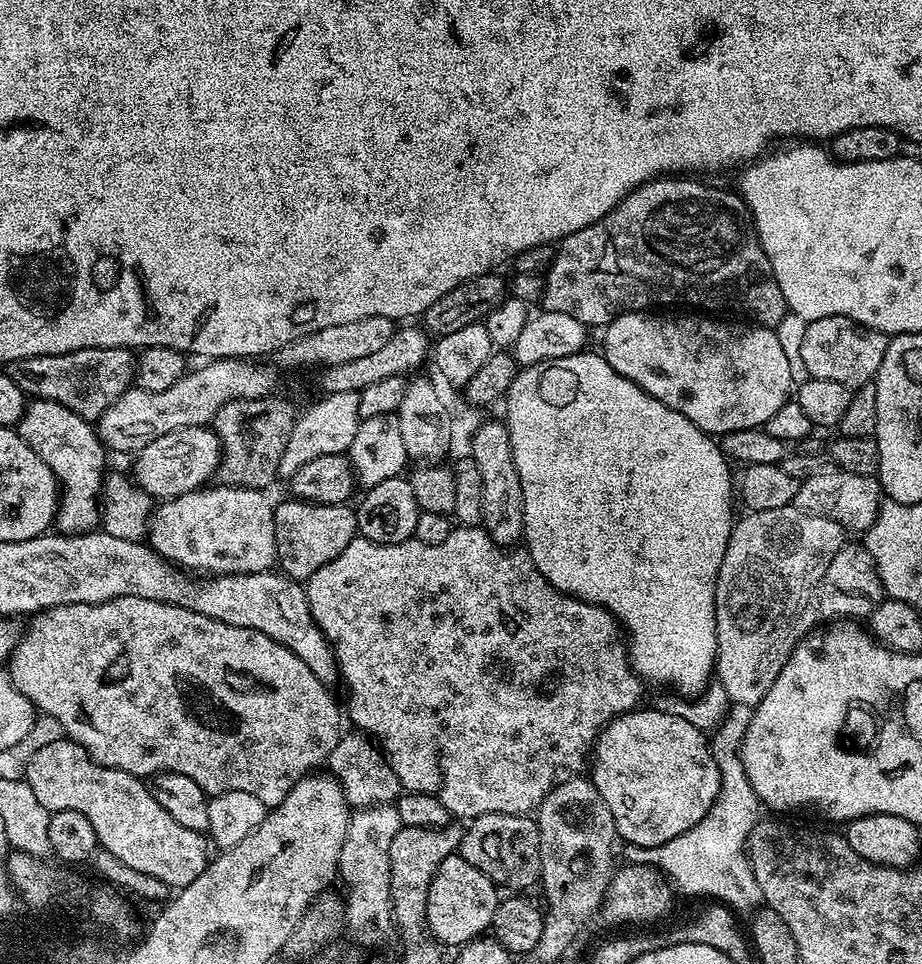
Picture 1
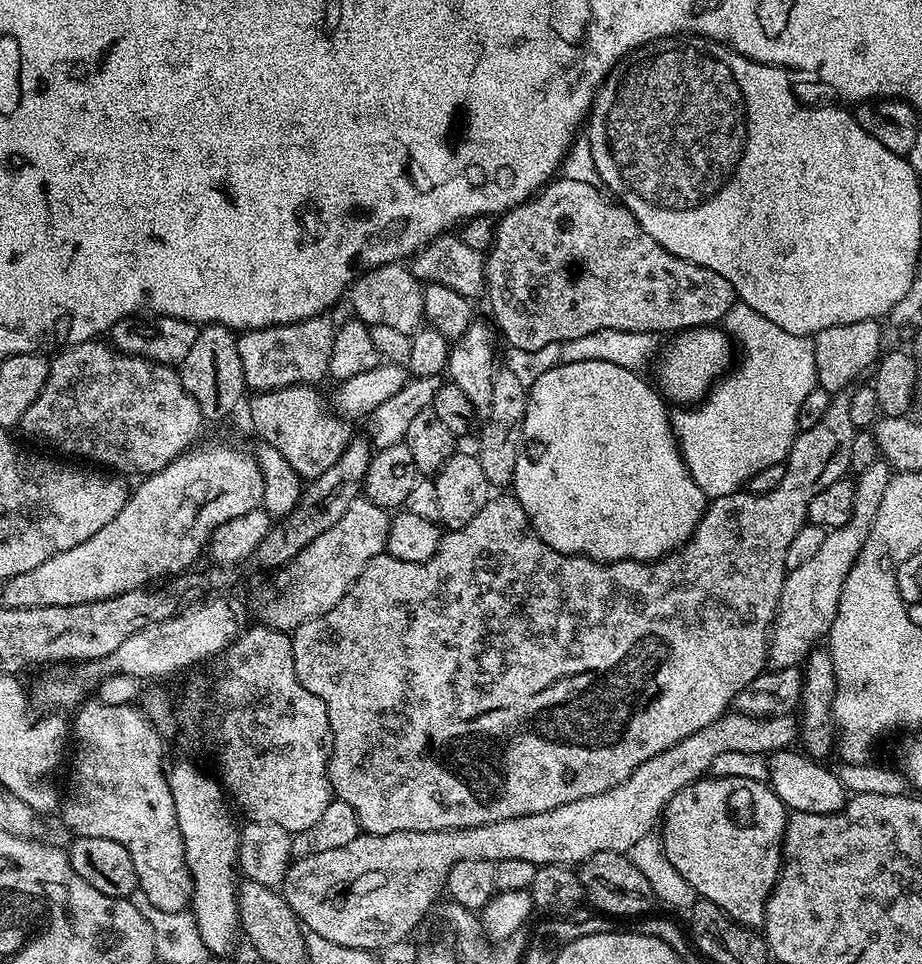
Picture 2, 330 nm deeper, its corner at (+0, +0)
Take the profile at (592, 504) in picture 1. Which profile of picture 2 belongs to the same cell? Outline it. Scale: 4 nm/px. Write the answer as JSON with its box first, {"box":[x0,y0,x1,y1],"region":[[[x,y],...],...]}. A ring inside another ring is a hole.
{"box":[510,360,706,564],"region":[[[587,360],[569,364],[557,363],[555,367],[546,369],[528,388],[528,405],[522,426],[518,462],[514,466],[514,478],[510,485],[516,501],[522,506],[522,510],[526,510],[533,530],[539,534],[542,542],[546,542],[554,550],[571,556],[589,556],[591,560],[599,560],[605,564],[613,564],[616,560],[661,560],[663,556],[669,556],[691,538],[692,531],[704,517],[706,497],[698,482],[694,482],[683,456],[680,455],[680,445],[676,443],[676,434],[672,431],[670,408],[665,397],[651,383],[648,385],[640,372],[614,366],[614,362]]]}

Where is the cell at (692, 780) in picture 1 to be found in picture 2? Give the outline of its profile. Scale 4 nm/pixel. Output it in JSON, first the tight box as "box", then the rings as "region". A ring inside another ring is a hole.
{"box":[662,777,790,930],"region":[[[716,777],[695,780],[690,786],[678,790],[662,817],[662,843],[670,866],[696,892],[702,900],[714,902],[736,924],[753,930],[763,929],[766,901],[780,876],[784,831],[790,812],[785,808],[767,783],[752,781],[744,777]]]}

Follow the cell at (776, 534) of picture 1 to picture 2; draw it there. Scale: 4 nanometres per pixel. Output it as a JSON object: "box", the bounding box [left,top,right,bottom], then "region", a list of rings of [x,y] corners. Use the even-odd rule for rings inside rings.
{"box":[768,458,894,669],"region":[[[879,458],[855,477],[856,494],[854,510],[846,526],[833,528],[822,542],[822,550],[802,566],[791,569],[785,575],[784,589],[780,595],[780,606],[772,622],[768,659],[773,669],[795,668],[825,639],[838,614],[838,602],[842,598],[842,586],[854,566],[862,546],[872,529],[874,518],[878,518],[878,506],[890,486],[894,472],[887,460]]]}

